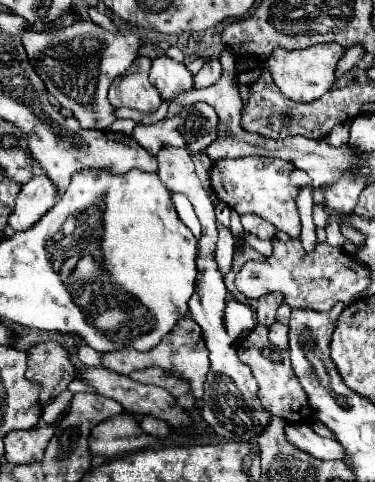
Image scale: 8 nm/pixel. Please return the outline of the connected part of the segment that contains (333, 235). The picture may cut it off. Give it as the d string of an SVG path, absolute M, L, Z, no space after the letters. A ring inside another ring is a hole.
M330 220L330 226L326 228L326 234L328 234L328 244L330 246L336 246L336 248L342 248L342 242L344 242L344 236L338 228L338 224L334 224L334 220Z

